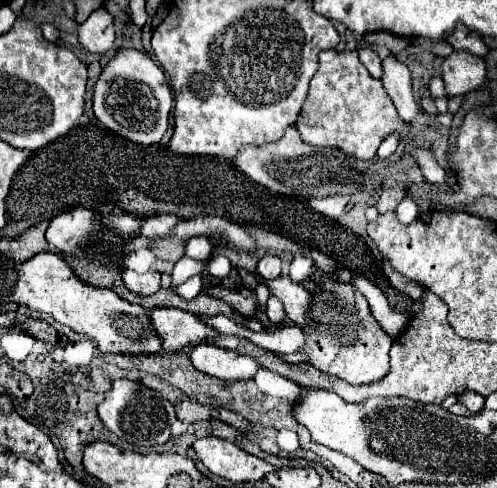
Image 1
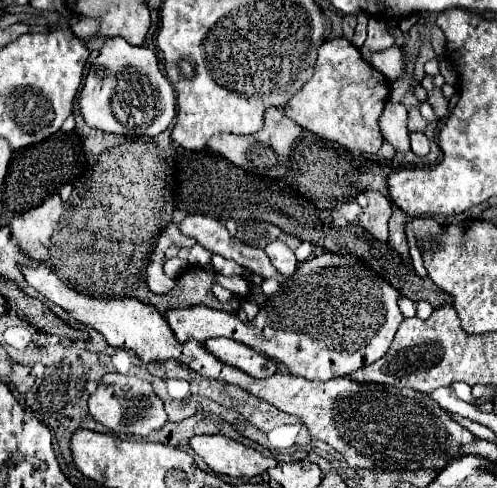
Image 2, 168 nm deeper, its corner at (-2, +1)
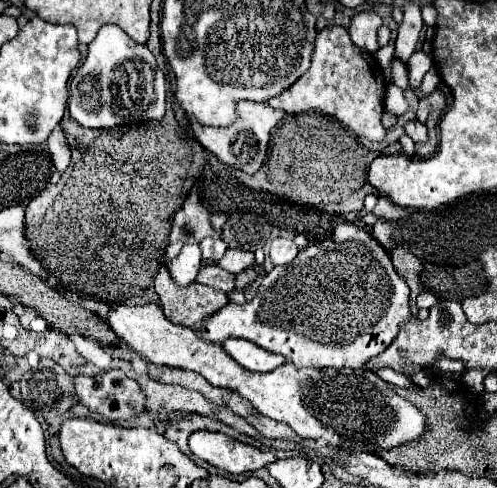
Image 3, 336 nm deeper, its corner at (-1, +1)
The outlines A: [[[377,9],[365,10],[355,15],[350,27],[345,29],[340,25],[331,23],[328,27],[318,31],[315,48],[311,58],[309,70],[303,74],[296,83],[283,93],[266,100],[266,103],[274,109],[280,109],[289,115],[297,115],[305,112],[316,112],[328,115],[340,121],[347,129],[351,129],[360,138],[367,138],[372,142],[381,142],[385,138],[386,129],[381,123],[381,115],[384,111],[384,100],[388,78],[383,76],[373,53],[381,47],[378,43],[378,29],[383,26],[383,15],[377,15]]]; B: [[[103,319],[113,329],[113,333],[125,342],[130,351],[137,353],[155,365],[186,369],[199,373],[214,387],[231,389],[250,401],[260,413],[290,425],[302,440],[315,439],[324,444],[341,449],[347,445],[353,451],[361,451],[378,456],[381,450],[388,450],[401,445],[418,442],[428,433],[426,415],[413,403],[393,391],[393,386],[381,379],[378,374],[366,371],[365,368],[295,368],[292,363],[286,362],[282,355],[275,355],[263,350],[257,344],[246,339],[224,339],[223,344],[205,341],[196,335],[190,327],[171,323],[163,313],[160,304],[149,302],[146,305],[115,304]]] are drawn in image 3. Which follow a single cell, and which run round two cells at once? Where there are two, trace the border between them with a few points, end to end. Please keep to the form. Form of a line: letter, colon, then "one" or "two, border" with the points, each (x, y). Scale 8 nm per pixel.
A: two, border (348, 29), (347, 32), (350, 40), (361, 50), (372, 53)
B: two, border (222, 344), (222, 348), (236, 362), (254, 372), (269, 372), (285, 361)

